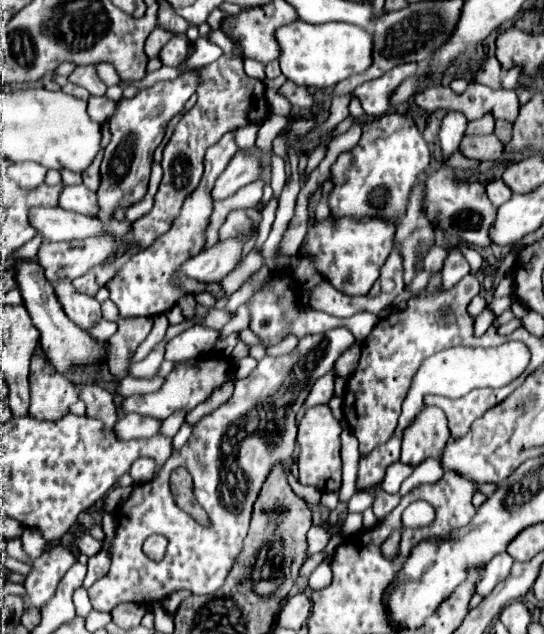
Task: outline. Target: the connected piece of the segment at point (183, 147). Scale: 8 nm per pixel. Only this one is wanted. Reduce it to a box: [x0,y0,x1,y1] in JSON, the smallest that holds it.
[72,56,268,296]

